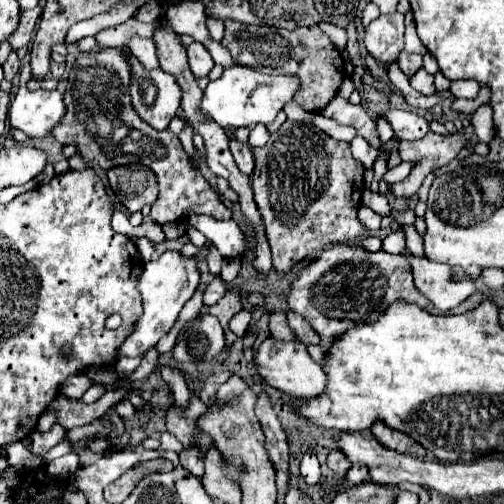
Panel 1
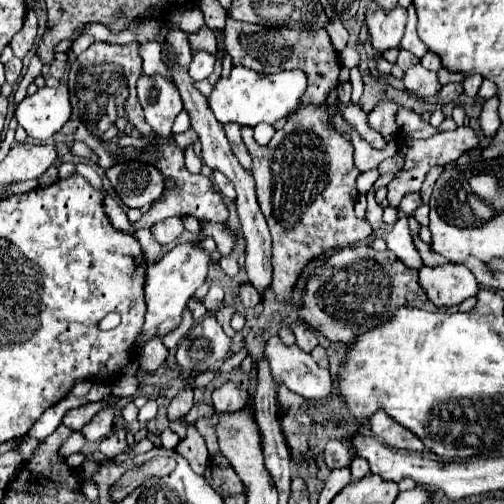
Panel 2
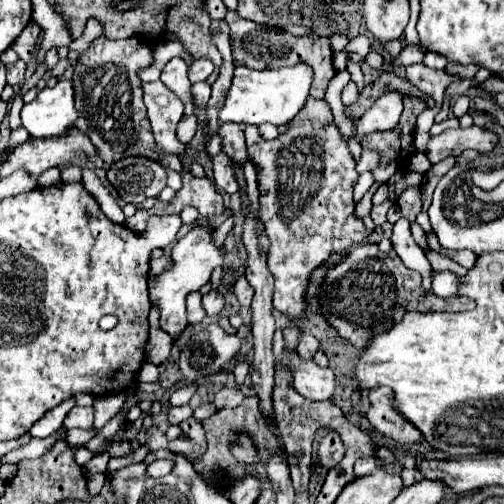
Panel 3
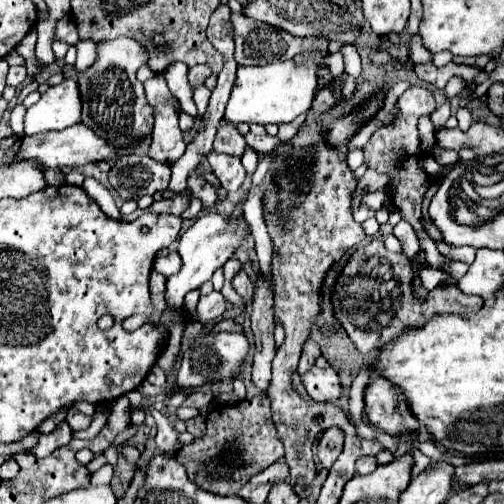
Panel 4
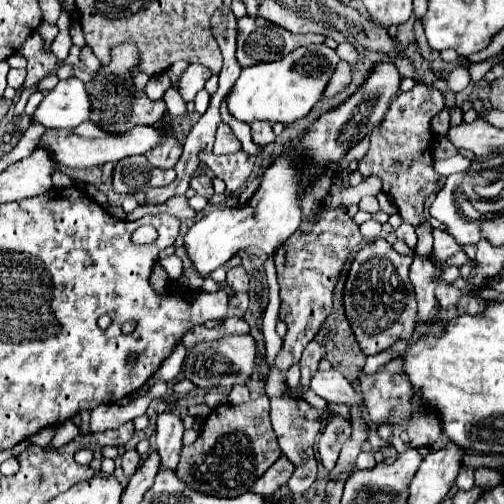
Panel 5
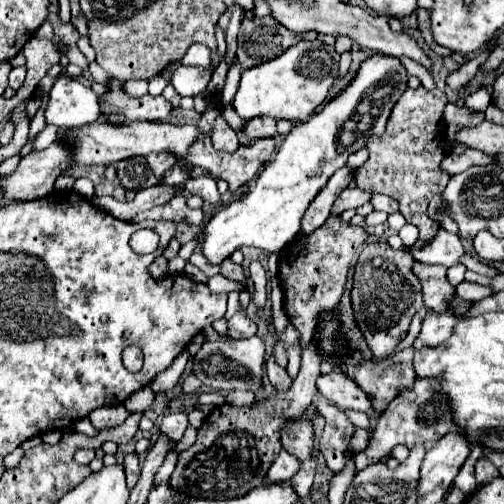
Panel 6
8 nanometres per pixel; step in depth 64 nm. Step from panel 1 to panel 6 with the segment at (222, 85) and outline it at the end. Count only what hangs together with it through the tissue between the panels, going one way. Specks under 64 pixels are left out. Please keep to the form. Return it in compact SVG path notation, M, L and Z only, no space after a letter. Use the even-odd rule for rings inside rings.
M320 40L298 42L280 58L244 70L232 106L242 120L272 116L276 120L304 122L314 114L316 106L324 102L330 86L334 84L338 74L338 60L340 54L334 50L334 46L322 44Z

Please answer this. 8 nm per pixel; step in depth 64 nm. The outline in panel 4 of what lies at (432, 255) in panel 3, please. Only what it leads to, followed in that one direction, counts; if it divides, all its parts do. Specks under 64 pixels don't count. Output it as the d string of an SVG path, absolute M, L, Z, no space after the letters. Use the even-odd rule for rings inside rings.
M448 262L448 264L444 264L440 270L448 272L454 280L460 280L460 278L466 274L468 266L466 266L466 264L462 264L462 262Z

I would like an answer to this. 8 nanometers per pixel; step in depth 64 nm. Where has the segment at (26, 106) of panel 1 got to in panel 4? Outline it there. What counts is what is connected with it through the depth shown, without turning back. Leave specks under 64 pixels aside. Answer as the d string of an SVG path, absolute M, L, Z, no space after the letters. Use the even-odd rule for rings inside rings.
M64 78L60 84L50 86L42 98L26 108L24 132L40 134L48 130L64 130L78 124L82 118L82 100L78 84L72 78Z

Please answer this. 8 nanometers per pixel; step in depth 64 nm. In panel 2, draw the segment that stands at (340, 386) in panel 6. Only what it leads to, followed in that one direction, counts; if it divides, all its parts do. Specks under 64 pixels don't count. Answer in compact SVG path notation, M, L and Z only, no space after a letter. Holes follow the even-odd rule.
M272 336L264 344L264 358L278 386L282 384L306 400L324 400L330 396L330 372L320 368L296 344L286 346L278 336Z

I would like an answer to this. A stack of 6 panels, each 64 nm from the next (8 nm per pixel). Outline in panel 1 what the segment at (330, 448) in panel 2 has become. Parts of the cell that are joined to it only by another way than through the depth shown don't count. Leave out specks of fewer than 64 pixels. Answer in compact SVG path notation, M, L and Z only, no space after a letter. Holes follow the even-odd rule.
M333 449L328 454L326 462L328 468L330 468L334 474L338 474L340 478L344 478L344 476L346 476L346 473L351 466L350 461L338 449Z

